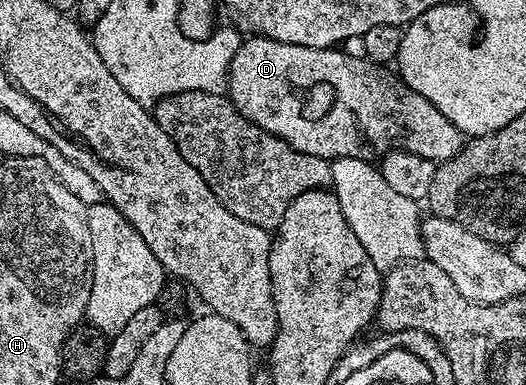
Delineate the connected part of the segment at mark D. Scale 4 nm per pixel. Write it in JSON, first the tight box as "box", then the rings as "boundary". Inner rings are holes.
{"box":[228,35,464,163],"boundary":[[[261,35],[247,36],[243,40],[242,46],[236,51],[236,55],[230,64],[230,76],[228,78],[230,102],[234,104],[236,111],[240,111],[240,115],[244,115],[249,121],[256,123],[256,127],[264,127],[264,131],[284,139],[284,143],[288,143],[296,151],[304,151],[304,155],[316,155],[327,159],[351,157],[352,159],[364,159],[365,161],[373,162],[375,159],[383,157],[385,153],[402,148],[404,151],[412,151],[412,155],[424,155],[424,159],[441,163],[452,159],[459,153],[464,144],[463,133],[447,117],[440,115],[440,111],[436,111],[436,107],[432,107],[432,103],[428,103],[428,99],[424,99],[424,95],[412,91],[412,87],[408,87],[402,82],[397,72],[391,71],[387,66],[368,61],[362,55],[353,57],[352,54],[345,53],[344,50],[345,48],[342,47],[321,49],[320,47],[304,47],[303,45],[293,45],[292,43],[280,43],[279,41],[273,41],[271,37]]]}

